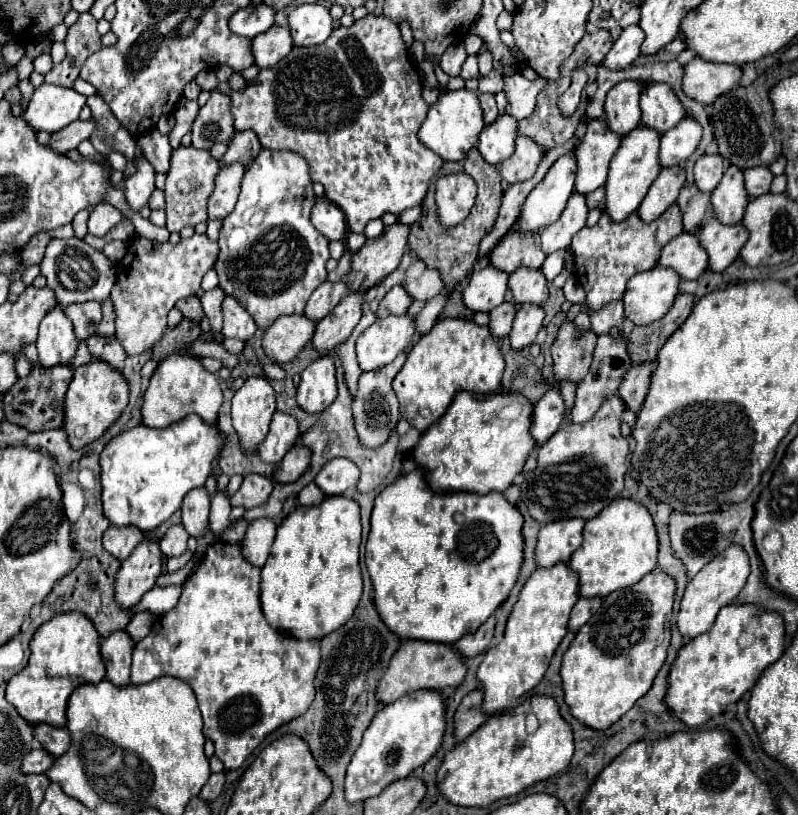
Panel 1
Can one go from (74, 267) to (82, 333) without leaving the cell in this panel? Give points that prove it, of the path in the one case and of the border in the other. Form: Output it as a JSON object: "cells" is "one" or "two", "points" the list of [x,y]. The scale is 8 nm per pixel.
{"cells":"two","points":[[62,307],[67,307],[68,304],[79,304],[89,301],[96,301],[101,303]]}

